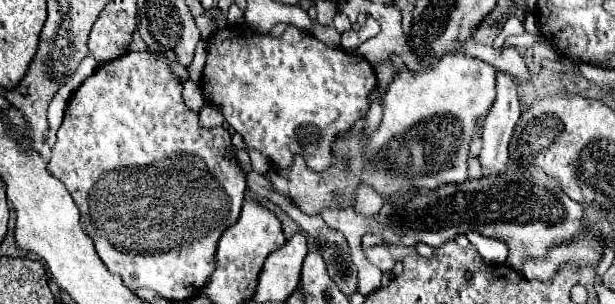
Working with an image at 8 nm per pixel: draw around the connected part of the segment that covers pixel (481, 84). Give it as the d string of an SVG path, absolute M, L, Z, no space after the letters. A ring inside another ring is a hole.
M449 52L441 60L437 60L433 66L429 66L421 74L411 74L405 70L401 76L395 76L393 82L387 86L385 100L383 100L383 120L381 126L367 136L367 152L361 152L361 140L363 134L343 134L333 144L335 164L327 172L313 172L307 168L303 158L295 158L293 168L289 170L271 170L269 180L273 182L273 188L279 194L291 196L293 202L309 214L321 214L325 208L349 208L353 200L353 192L361 182L367 182L373 186L379 194L395 194L401 190L435 190L439 186L445 186L449 182L465 182L467 180L467 152L469 142L475 136L475 124L479 118L483 118L489 112L489 106L493 104L495 96L495 66L467 56L463 52ZM349 158L349 164L345 168L345 160Z

